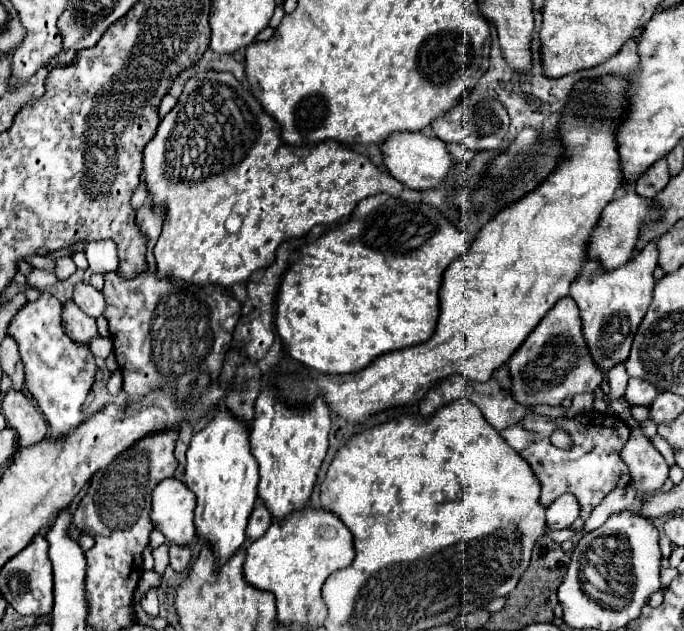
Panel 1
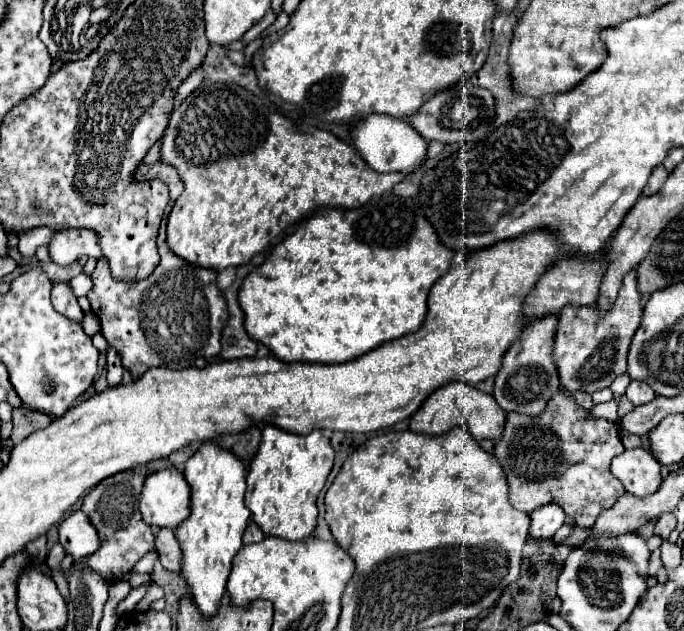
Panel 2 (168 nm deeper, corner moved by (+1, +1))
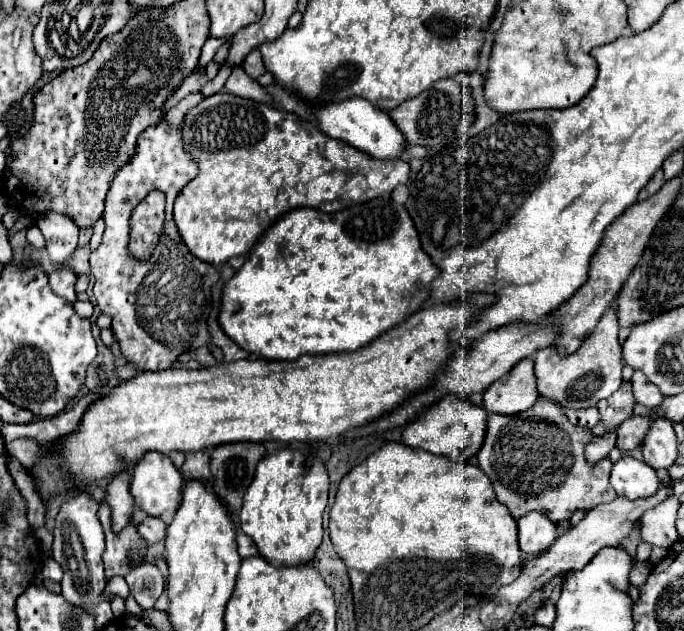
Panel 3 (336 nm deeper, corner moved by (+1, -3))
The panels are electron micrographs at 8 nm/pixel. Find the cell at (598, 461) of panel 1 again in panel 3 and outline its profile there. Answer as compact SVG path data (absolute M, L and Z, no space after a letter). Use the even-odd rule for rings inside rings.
M540 397L528 411L522 411L516 415L492 413L488 417L488 431L486 431L484 447L478 451L478 463L480 463L480 469L486 471L486 475L490 475L498 501L510 509L514 519L520 519L530 511L542 511L554 523L560 523L560 521L568 521L576 511L588 513L592 507L610 503L612 499L618 497L608 481L610 469L612 469L610 457L604 457L594 465L586 461L584 451L594 439L596 435L588 427L572 425L568 421L566 409L560 403Z

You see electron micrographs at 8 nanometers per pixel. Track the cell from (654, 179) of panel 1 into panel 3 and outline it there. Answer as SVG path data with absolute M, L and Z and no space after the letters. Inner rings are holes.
M662 169L660 171L656 171L656 175L648 181L648 185L640 191L640 195L638 195L638 201L646 201L648 197L652 197L660 187L664 185L664 173L662 173Z

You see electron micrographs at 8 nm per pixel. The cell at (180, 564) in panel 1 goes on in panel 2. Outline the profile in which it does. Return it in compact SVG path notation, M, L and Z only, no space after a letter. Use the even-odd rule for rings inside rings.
M160 527L156 531L156 551L160 555L160 563L166 571L180 571L180 545L174 537L174 531L168 527Z

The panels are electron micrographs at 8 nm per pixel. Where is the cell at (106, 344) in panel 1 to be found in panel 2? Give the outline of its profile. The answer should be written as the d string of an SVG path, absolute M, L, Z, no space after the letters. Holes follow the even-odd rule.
M90 311L90 313L84 313L82 325L84 325L84 331L86 331L88 335L94 335L96 331L100 331L100 321L96 319L96 315L92 315L92 311Z

